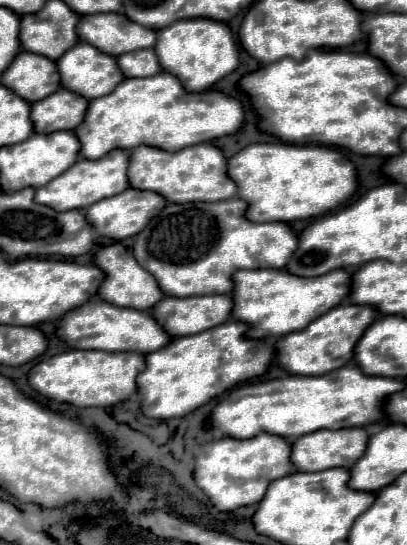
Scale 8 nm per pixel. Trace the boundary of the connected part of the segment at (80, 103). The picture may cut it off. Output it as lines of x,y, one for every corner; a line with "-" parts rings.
59,89
43,101
31,103
31,123
35,133
53,133
53,131
71,131
75,129
87,111
87,99

